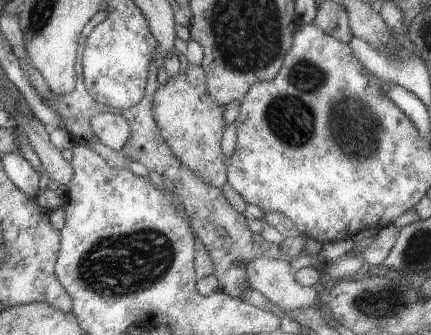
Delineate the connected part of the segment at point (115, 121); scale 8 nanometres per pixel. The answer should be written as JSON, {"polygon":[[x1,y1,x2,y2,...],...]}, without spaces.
{"polygon":[[103,112,89,118,90,128,102,145,119,150,127,140,129,127,120,114]]}

